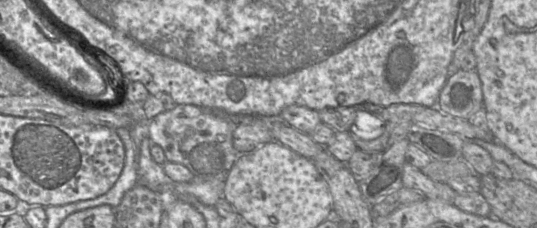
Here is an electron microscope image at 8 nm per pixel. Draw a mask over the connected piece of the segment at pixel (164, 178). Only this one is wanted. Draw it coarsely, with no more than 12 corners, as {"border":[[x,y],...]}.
{"border":[[151,139],[138,151],[138,184],[158,191],[168,203],[177,200],[174,183],[151,156]]}

